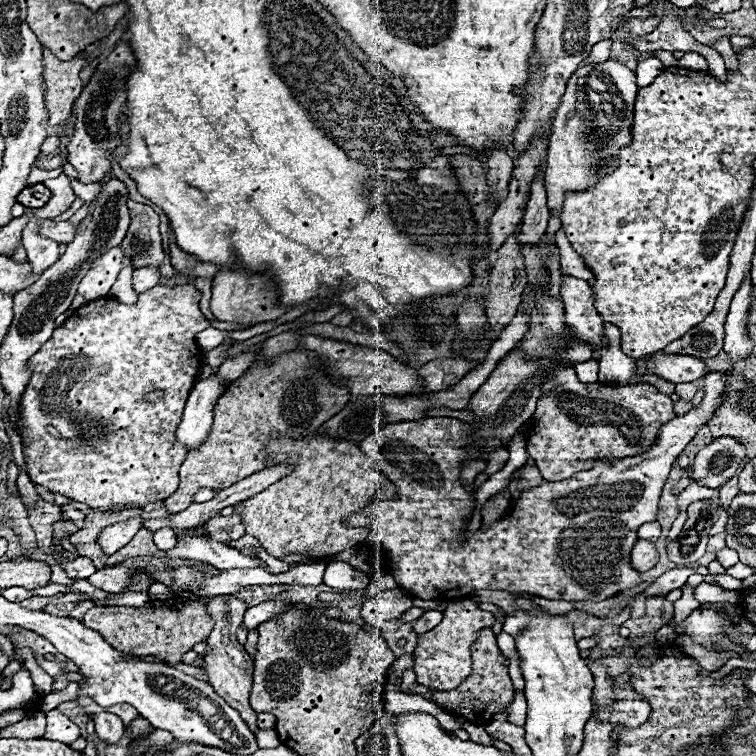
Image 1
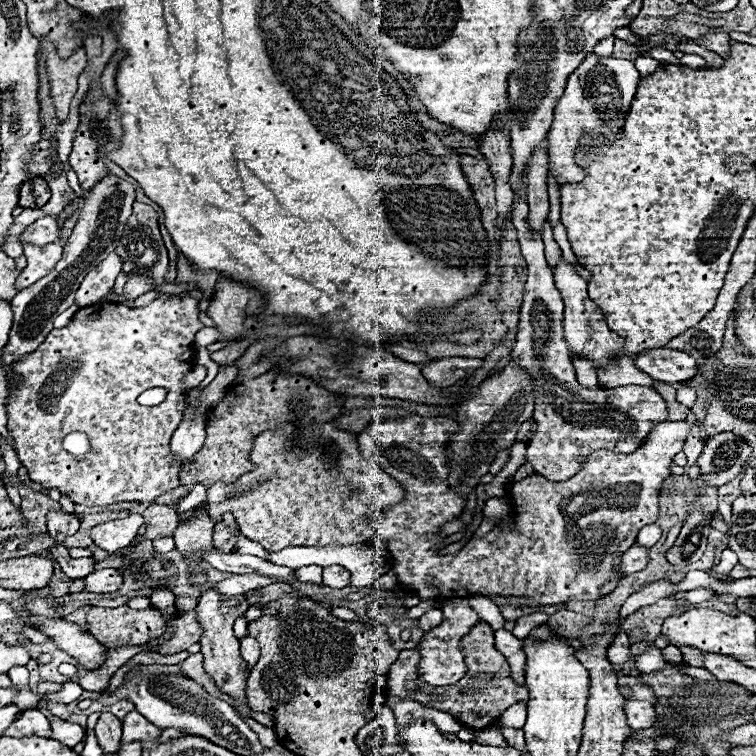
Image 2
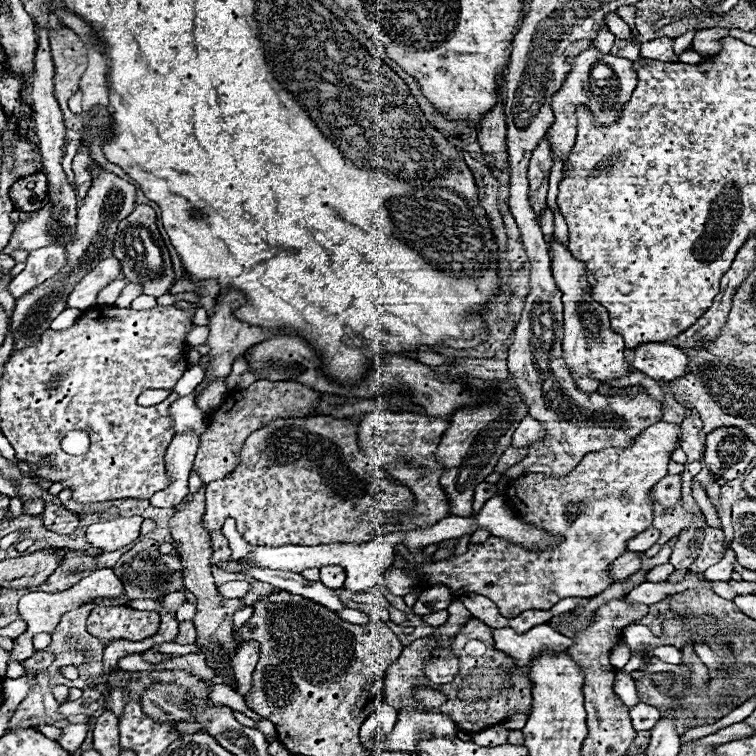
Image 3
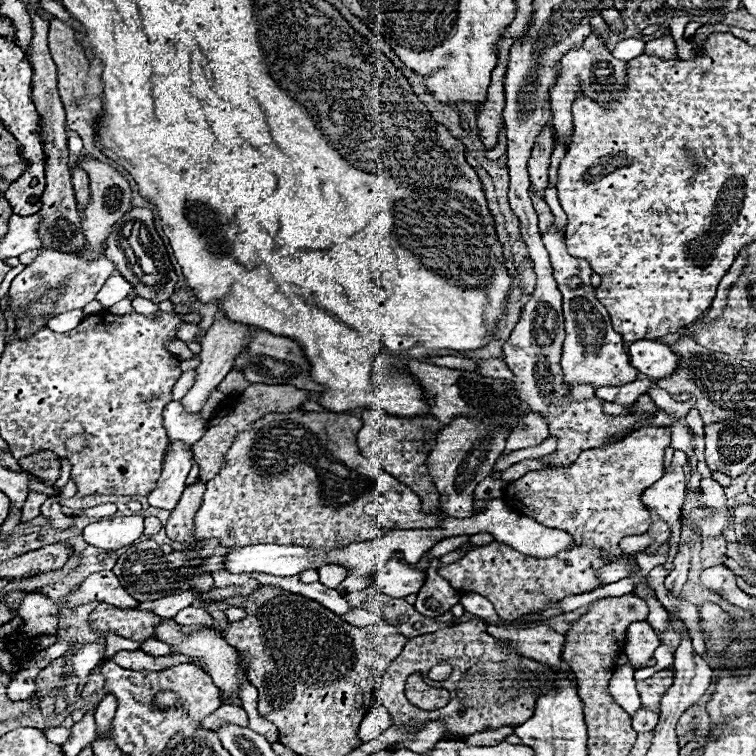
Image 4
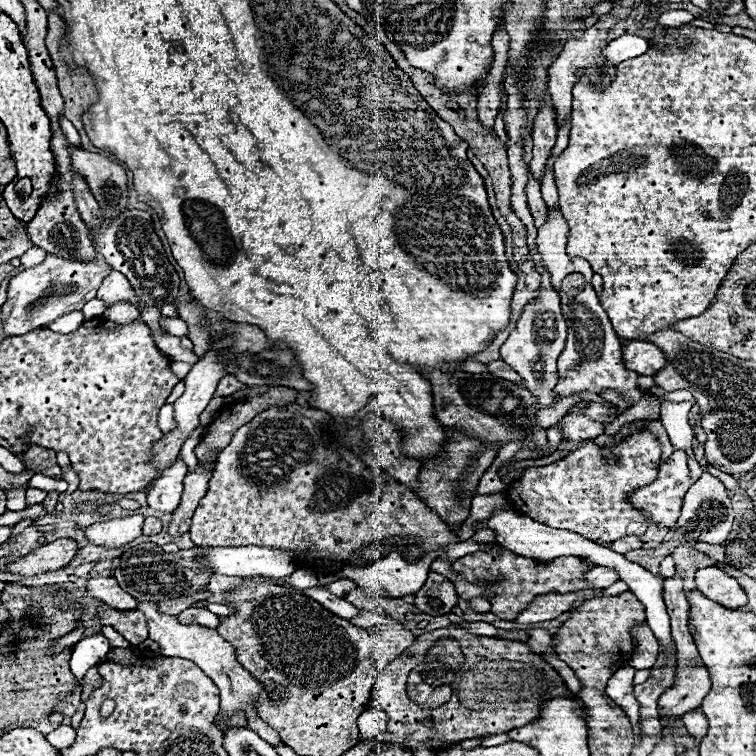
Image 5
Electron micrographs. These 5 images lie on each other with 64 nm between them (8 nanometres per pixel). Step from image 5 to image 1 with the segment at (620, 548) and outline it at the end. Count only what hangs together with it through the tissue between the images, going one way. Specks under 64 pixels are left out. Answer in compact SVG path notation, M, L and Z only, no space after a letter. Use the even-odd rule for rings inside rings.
M648 522L648 524L640 526L638 536L640 536L642 540L652 540L652 542L658 542L658 538L660 538L660 524L658 524L658 522Z

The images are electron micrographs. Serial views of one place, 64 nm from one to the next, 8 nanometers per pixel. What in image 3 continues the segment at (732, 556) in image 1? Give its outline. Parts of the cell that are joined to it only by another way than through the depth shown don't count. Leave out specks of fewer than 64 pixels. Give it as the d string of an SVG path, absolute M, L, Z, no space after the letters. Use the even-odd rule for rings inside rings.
M726 550L726 556L724 556L718 564L710 566L710 568L704 572L704 576L706 576L708 580L712 580L712 582L728 582L728 580L732 580L732 572L734 572L732 564L734 564L734 562L736 562L734 552L732 552L732 550Z

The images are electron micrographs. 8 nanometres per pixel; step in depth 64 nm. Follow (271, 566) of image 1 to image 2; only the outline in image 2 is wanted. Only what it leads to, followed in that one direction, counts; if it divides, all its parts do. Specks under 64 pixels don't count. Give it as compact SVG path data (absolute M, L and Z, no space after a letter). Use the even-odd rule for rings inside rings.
M238 535L234 545L234 552L238 554L252 554L266 560L267 551L257 542L252 542L248 538Z

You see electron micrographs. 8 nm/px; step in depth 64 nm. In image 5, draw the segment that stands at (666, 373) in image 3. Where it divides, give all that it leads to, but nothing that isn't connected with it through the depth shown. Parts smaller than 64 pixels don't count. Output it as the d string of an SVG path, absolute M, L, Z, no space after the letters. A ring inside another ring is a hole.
M632 340L622 346L622 352L624 352L624 366L632 372L638 372L640 376L652 376L666 364L664 352L656 348L652 342Z

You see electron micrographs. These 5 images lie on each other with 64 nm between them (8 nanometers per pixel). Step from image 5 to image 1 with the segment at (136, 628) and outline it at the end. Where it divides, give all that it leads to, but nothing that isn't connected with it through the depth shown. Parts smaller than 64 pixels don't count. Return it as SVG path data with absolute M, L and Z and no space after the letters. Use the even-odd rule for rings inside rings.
M174 598L164 604L158 600L148 600L142 608L128 606L94 606L86 612L84 624L96 632L112 648L132 652L132 654L152 654L164 658L164 662L178 664L180 656L192 650L194 644L204 642L212 632L212 620L206 614L206 602L200 598L198 602L182 602Z

